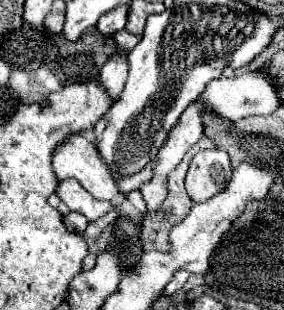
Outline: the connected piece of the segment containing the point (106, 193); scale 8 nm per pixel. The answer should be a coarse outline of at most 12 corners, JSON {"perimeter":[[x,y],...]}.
{"perimeter":[[72,135],[56,147],[52,169],[76,179],[90,195],[108,199],[120,215],[138,209],[100,159],[94,143]]}

